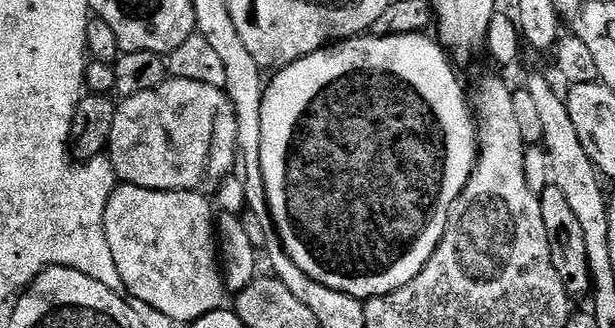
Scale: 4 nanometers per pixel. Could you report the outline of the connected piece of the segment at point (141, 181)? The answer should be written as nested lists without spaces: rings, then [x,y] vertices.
[[[171,77],[152,92],[121,99],[117,108],[108,157],[123,183],[149,190],[214,192],[233,171],[236,112],[225,90]]]

